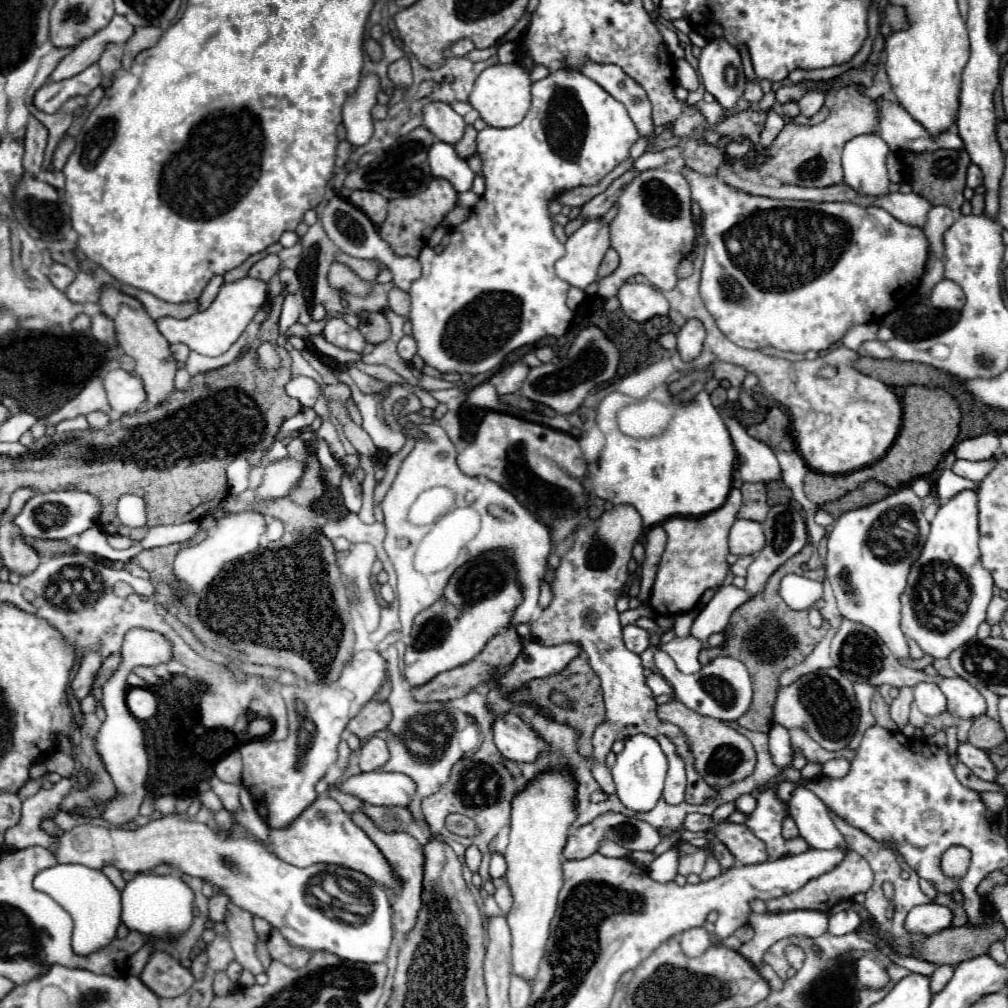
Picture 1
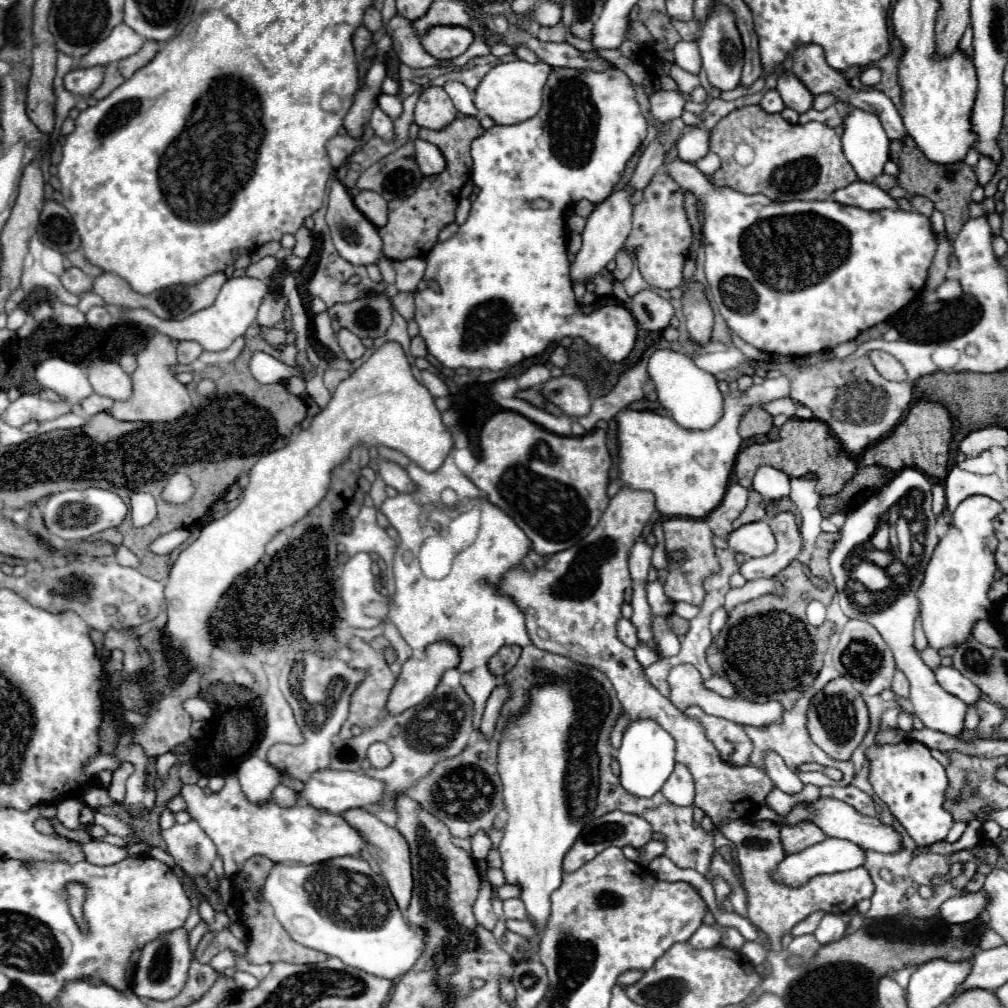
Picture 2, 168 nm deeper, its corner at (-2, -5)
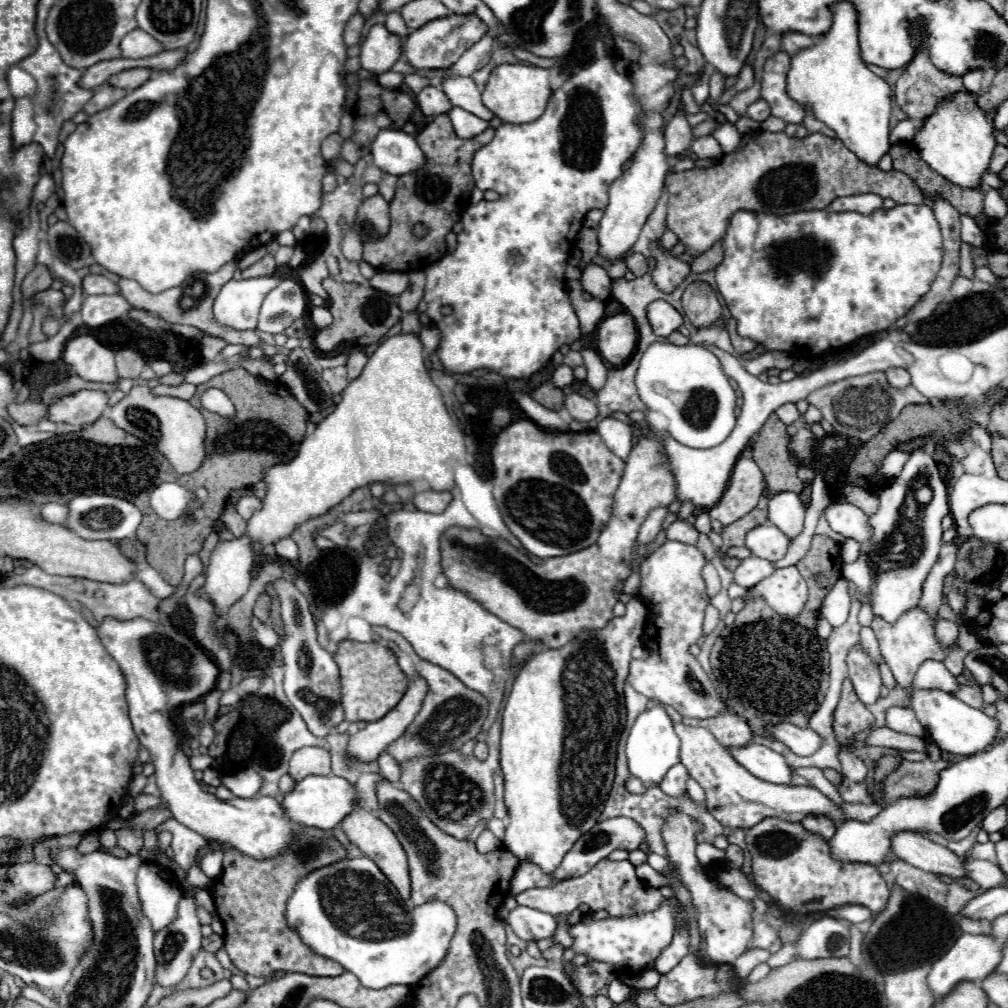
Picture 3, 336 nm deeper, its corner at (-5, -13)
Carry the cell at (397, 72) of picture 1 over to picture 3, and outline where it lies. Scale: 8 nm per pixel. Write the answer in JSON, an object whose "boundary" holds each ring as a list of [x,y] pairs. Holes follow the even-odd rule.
{"boundary":[[[390,12],[390,14],[388,14],[388,18],[386,18],[386,28],[388,28],[388,32],[396,34],[402,42],[404,42],[404,40],[408,38],[408,34],[410,34],[408,26],[404,24],[404,20],[402,20],[402,16],[400,16],[398,12]]]}

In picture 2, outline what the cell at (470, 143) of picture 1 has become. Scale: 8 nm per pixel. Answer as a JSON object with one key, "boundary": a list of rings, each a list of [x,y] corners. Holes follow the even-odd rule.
{"boundary":[[[463,116],[459,120],[453,120],[453,124],[447,124],[443,130],[429,130],[421,128],[419,138],[435,144],[441,154],[445,156],[445,170],[437,176],[427,176],[421,180],[417,186],[417,192],[413,196],[401,198],[401,200],[391,200],[389,202],[389,222],[385,228],[379,230],[379,236],[383,240],[383,256],[389,260],[405,260],[405,258],[425,258],[429,250],[437,244],[437,236],[441,228],[451,224],[455,220],[455,208],[459,200],[459,192],[463,184],[471,176],[471,154],[469,146],[471,142],[481,136],[485,130],[481,128],[479,120],[473,116]]]}

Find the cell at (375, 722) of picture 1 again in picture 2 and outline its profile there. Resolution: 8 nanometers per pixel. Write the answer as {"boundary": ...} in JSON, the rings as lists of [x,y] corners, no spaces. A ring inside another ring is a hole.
{"boundary":[[[351,638],[347,646],[353,652],[353,658],[349,660],[349,666],[365,672],[365,680],[361,680],[361,684],[355,688],[355,692],[351,696],[349,722],[357,724],[361,728],[367,728],[367,726],[371,726],[373,722],[377,722],[377,720],[381,720],[385,716],[385,706],[387,706],[389,692],[391,692],[391,688],[395,684],[395,676],[389,670],[389,664],[385,662],[385,658],[375,648],[371,648],[371,644],[363,642],[361,638]]]}

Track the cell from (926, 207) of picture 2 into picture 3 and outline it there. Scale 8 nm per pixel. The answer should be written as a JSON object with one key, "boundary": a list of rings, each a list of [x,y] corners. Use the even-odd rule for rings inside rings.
{"boundary":[[[758,130],[742,136],[738,148],[724,156],[718,164],[708,170],[688,170],[680,174],[666,176],[666,188],[670,192],[668,202],[668,218],[666,226],[678,234],[678,238],[686,244],[688,254],[698,256],[706,252],[714,242],[718,242],[724,232],[728,218],[736,210],[754,210],[754,212],[770,212],[770,214],[792,214],[798,210],[824,210],[840,196],[874,192],[882,198],[892,198],[896,204],[924,204],[924,196],[920,188],[902,172],[890,170],[882,172],[880,168],[868,168],[862,160],[858,160],[838,138],[824,136],[820,132],[808,134],[806,138],[790,138],[784,132],[766,132]]]}

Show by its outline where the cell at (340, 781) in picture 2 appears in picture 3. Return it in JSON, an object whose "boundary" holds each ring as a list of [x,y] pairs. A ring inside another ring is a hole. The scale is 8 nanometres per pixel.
{"boundary":[[[306,776],[296,784],[296,788],[282,798],[288,818],[300,826],[332,830],[338,826],[358,804],[356,788],[340,776]]]}

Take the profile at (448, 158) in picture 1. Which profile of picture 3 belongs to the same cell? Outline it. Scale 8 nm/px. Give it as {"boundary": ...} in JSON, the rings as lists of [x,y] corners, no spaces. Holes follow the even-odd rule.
{"boundary":[[[380,130],[370,146],[370,154],[378,168],[394,176],[412,174],[426,166],[426,154],[416,138],[402,130]]]}

